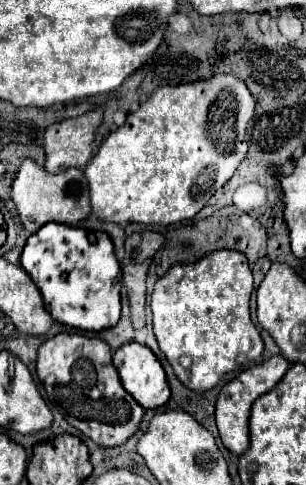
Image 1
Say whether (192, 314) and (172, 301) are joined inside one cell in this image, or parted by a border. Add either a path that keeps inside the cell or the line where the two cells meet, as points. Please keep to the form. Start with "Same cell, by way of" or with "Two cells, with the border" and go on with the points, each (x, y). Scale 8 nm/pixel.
Same cell, by way of (176, 308)

